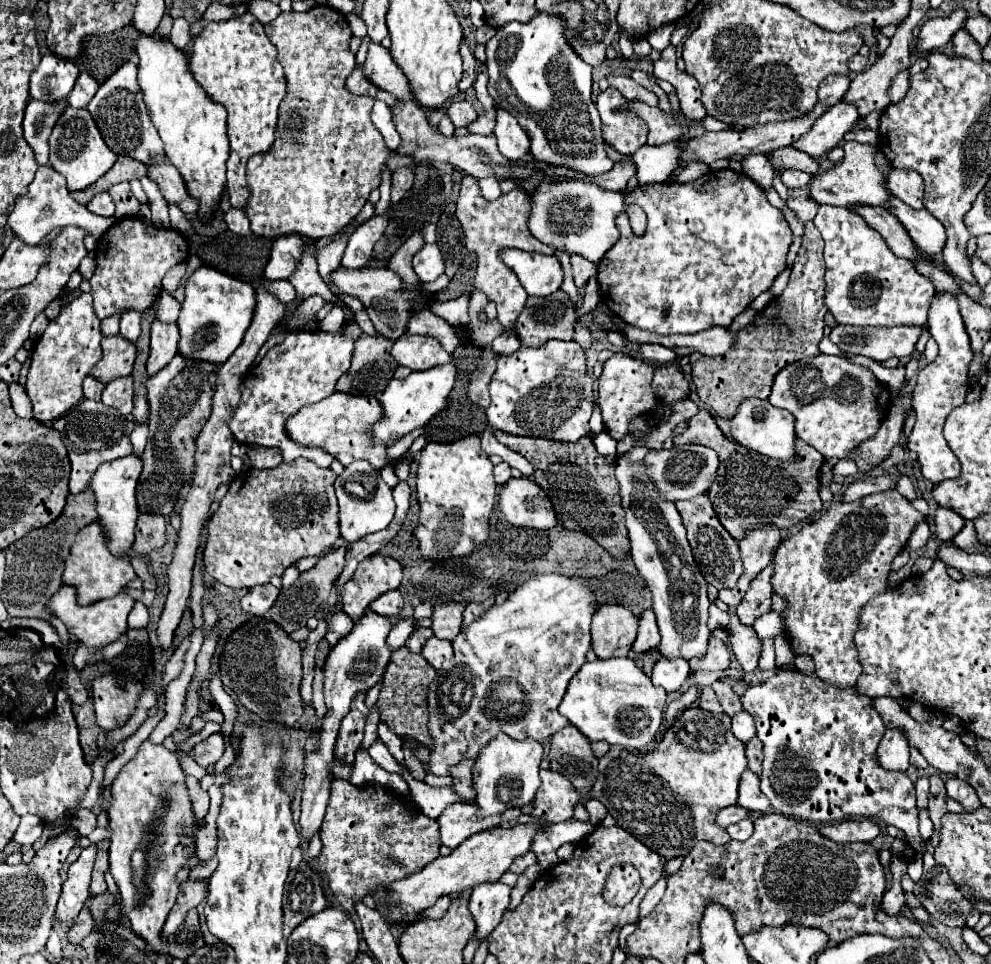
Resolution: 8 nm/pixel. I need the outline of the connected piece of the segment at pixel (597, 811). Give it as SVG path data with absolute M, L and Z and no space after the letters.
M590 799L590 801L586 801L586 811L588 811L588 815L590 815L590 821L592 821L592 825L598 825L604 817L606 817L606 807L600 803L600 801L596 801L596 799Z

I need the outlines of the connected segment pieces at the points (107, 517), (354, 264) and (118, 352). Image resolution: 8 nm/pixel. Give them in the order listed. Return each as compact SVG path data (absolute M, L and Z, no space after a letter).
M122 457L110 463L104 463L96 469L90 489L96 499L96 513L98 523L106 535L110 535L108 549L116 557L130 557L132 543L134 543L134 527L138 519L138 505L136 505L136 483L142 473L142 459L140 457Z
M388 215L384 217L372 217L370 221L366 221L364 225L360 225L348 241L348 247L344 251L342 257L342 267L346 269L360 269L366 265L366 261L372 255L372 249L376 245L376 241L382 237L382 233L388 227Z
M120 335L106 337L102 341L102 359L96 363L96 369L92 369L90 375L100 379L102 383L108 383L116 377L130 375L134 359L136 359L134 343L126 341Z

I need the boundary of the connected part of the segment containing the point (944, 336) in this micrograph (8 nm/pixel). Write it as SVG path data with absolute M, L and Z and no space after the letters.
M936 293L936 297L932 299L932 305L928 307L928 329L938 343L940 353L932 365L926 365L918 373L918 381L912 391L916 425L908 435L908 449L918 455L920 473L924 475L924 479L938 483L944 479L956 479L960 475L960 461L948 447L942 435L942 427L948 413L964 403L968 391L968 363L972 359L970 339L958 311L958 301L956 297L952 297L952 293Z

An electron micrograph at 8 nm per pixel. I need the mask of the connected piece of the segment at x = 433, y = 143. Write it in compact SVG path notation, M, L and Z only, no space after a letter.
M404 101L404 103L394 103L390 105L392 109L392 119L394 119L394 125L402 137L402 145L398 147L400 155L410 155L412 159L420 161L420 163L452 163L460 169L464 169L468 175L476 177L476 179L482 179L482 177L488 177L488 167L480 161L480 151L486 151L490 155L490 159L498 165L508 165L510 161L498 151L498 145L496 145L496 137L494 135L466 135L466 137L446 137L442 135L438 129L434 129L428 121L428 115L418 109L416 101Z

